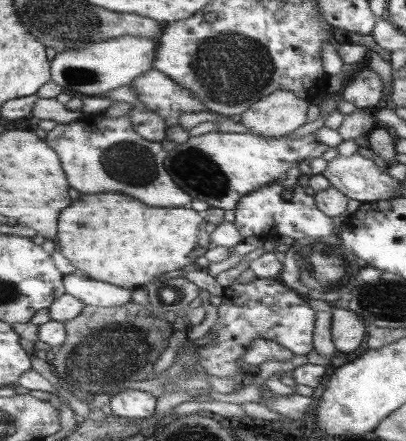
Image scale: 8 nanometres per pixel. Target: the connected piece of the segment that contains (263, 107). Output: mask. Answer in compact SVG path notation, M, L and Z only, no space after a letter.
M280 90L257 102L241 116L241 122L261 136L287 137L307 122L312 104L294 92Z

